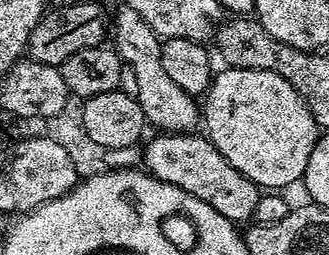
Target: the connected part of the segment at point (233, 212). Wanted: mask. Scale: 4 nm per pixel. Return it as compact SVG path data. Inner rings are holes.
M159 132L154 136L156 138L143 150L142 165L148 174L197 196L197 200L205 200L205 204L217 208L217 212L221 212L221 216L225 216L230 222L247 224L254 219L261 193L260 186L246 178L237 168L233 168L233 164L225 160L225 156L211 143L210 138L199 132Z

